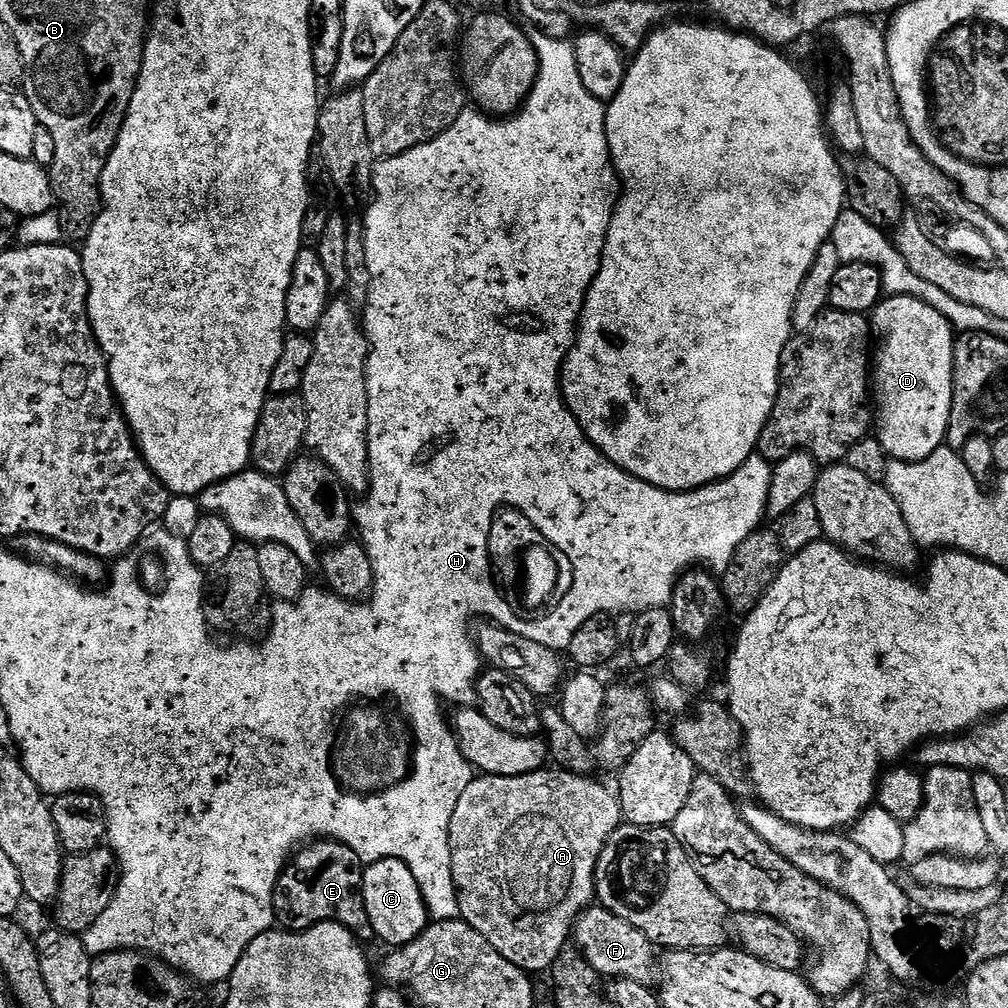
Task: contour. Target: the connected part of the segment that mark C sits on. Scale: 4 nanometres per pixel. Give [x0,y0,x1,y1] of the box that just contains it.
[363,860,430,949]

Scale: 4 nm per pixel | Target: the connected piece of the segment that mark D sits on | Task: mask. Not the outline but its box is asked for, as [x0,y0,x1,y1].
[870,296,956,464]

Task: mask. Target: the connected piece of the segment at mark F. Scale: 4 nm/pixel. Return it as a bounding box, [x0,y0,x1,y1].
[574,906,654,984]

